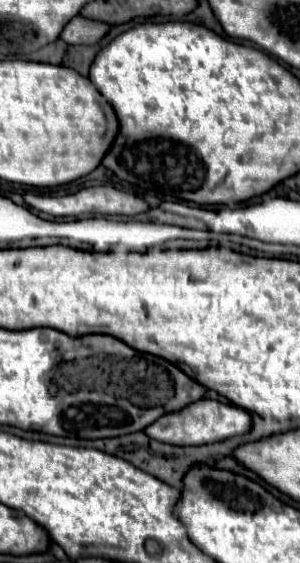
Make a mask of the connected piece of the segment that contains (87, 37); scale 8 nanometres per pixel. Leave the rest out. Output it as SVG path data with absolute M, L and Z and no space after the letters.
M73 17L61 31L61 41L69 45L93 45L97 43L105 33L109 25L101 21L91 21L85 17Z

